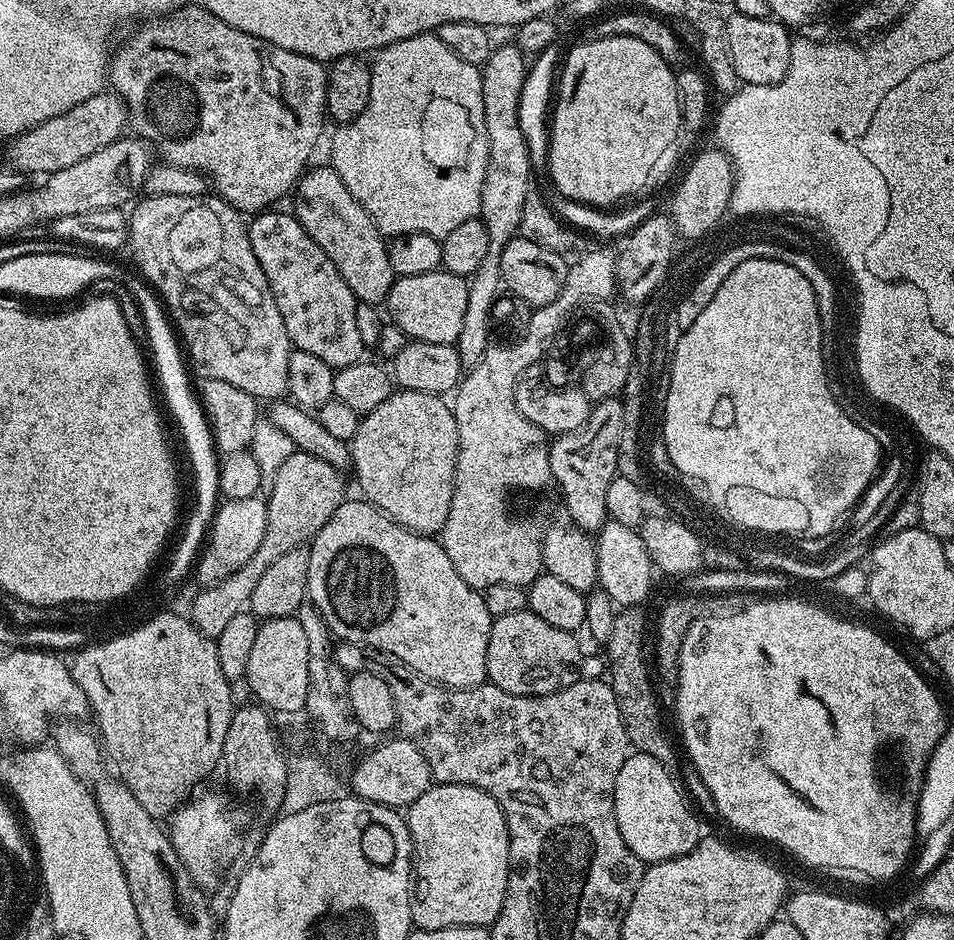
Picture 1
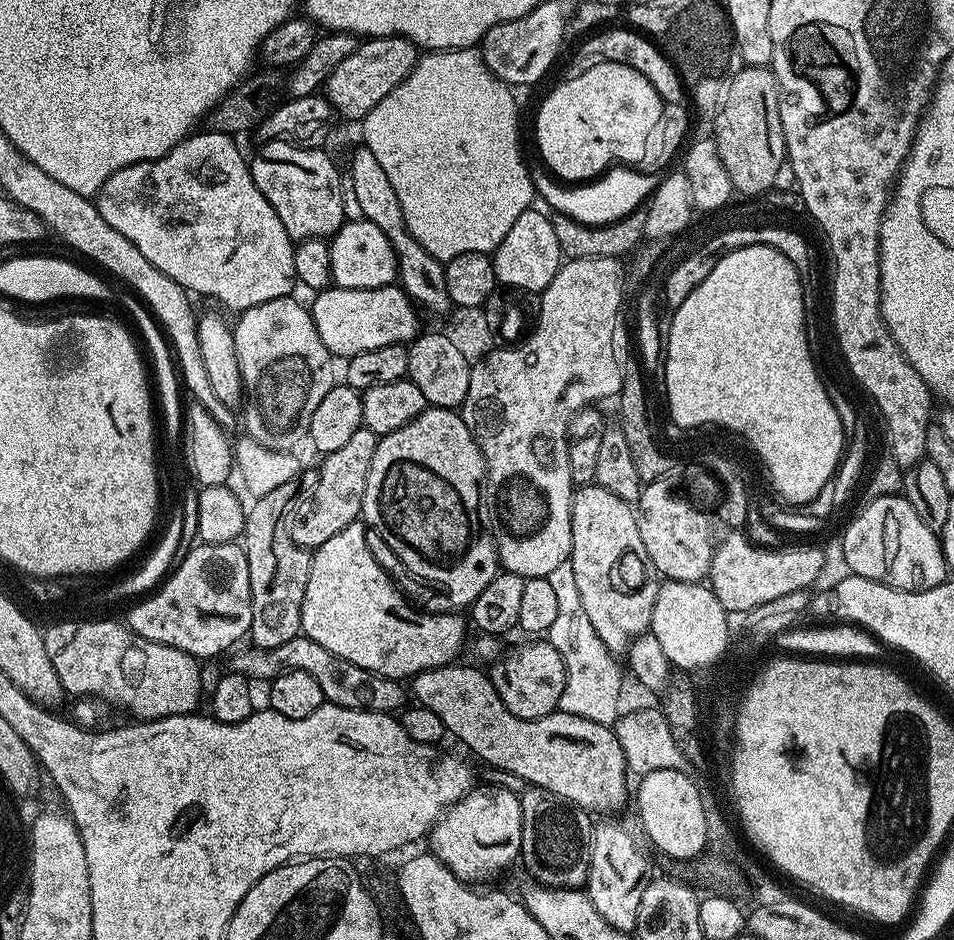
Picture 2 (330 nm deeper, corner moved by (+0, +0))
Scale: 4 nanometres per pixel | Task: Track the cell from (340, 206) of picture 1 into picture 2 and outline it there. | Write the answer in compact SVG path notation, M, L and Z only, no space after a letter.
M266 140L259 145L261 148L250 156L250 167L254 185L265 195L270 202L278 218L282 220L286 228L286 234L294 242L302 240L323 240L335 236L338 229L346 222L344 216L344 196L346 200L346 188L340 185L342 172L336 169L336 164L324 153L323 147L299 148L288 144L285 140Z

